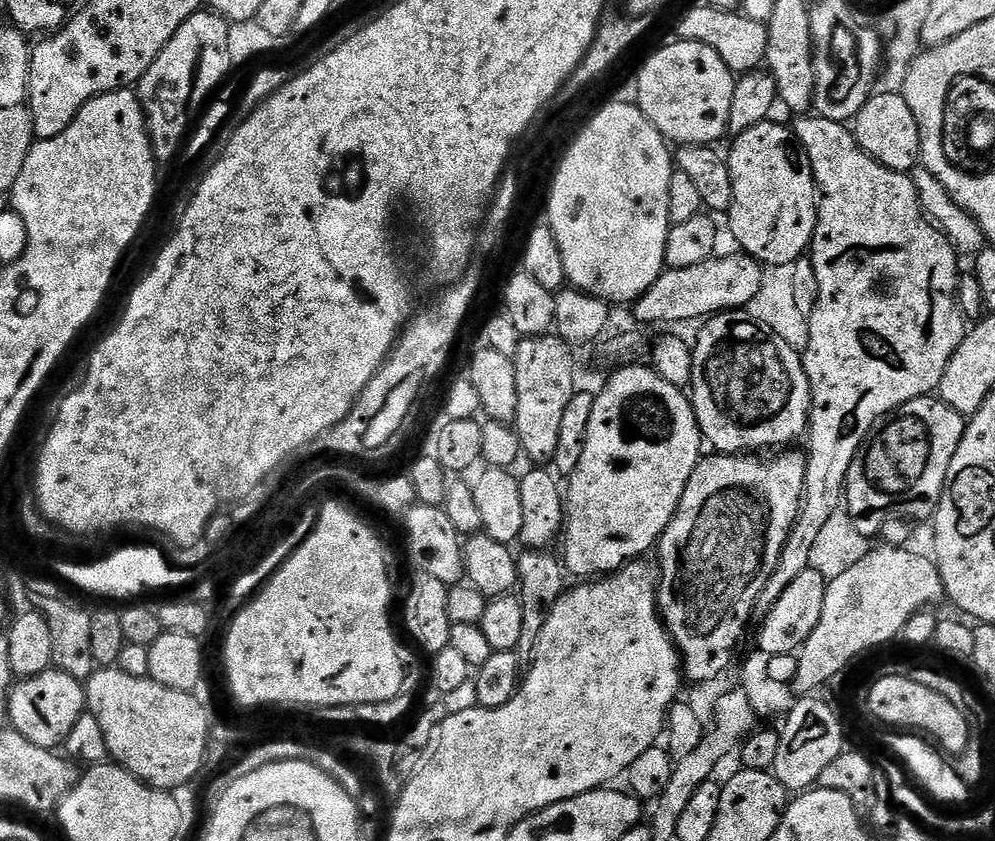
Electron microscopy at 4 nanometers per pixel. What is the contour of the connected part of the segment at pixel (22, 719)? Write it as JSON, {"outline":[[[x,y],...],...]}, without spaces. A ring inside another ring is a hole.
{"outline":[[[55,668],[17,681],[10,692],[8,714],[11,727],[32,745],[55,751],[63,747],[74,728],[74,723],[86,710],[87,693],[83,683]]]}

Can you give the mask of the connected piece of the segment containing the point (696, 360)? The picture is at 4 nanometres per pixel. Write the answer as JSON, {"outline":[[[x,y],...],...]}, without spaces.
{"outline":[[[728,310],[711,317],[697,334],[696,344],[694,340],[690,399],[700,435],[720,454],[752,454],[760,450],[756,448],[779,449],[795,445],[792,443],[807,433],[808,411],[812,409],[810,382],[804,373],[801,353],[789,351],[787,360],[786,348],[773,330],[740,315],[739,311]]]}

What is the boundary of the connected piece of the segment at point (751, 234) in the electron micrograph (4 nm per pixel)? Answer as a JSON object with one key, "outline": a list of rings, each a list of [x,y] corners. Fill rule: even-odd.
{"outline":[[[772,123],[750,126],[750,130],[731,141],[732,149],[726,152],[730,182],[734,186],[734,198],[727,210],[730,229],[740,243],[740,252],[767,267],[795,264],[811,249],[818,207],[816,179],[812,176],[808,156],[791,127],[783,128],[780,124]]]}

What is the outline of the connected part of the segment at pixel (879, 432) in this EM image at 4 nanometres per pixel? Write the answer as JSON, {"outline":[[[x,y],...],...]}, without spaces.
{"outline":[[[935,395],[914,398],[887,417],[868,437],[848,471],[844,500],[854,531],[875,538],[888,524],[931,521],[965,427],[965,417]]]}

